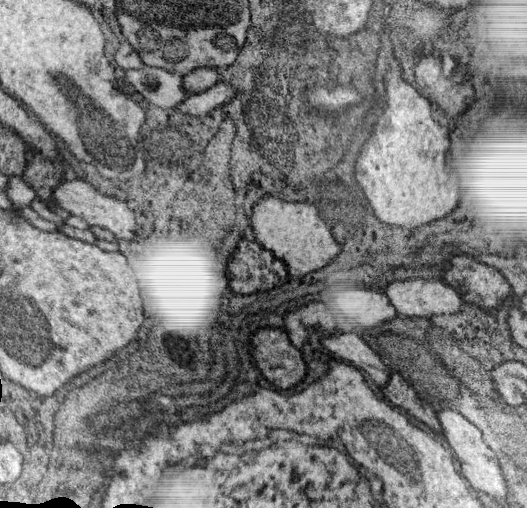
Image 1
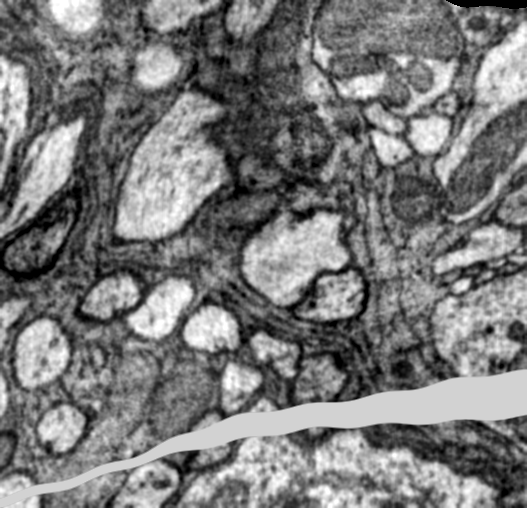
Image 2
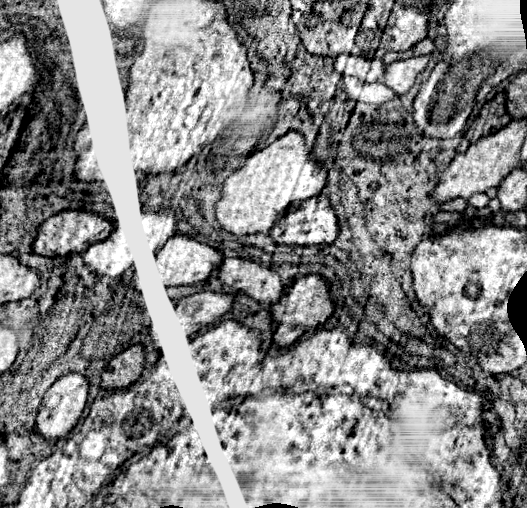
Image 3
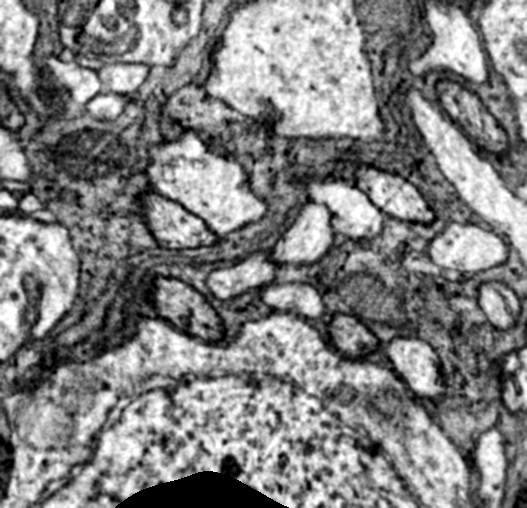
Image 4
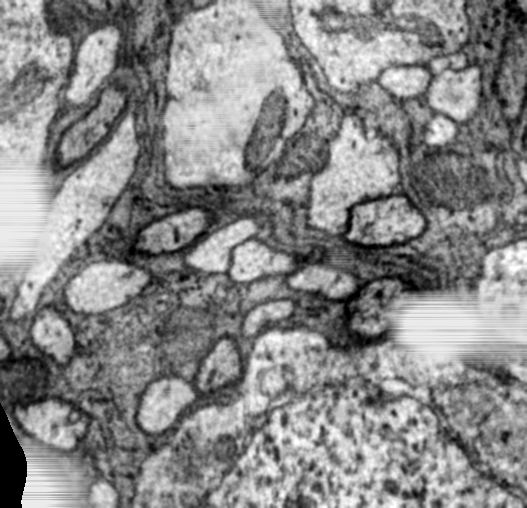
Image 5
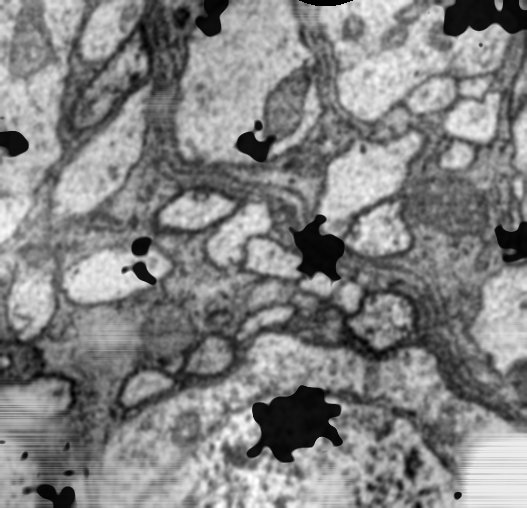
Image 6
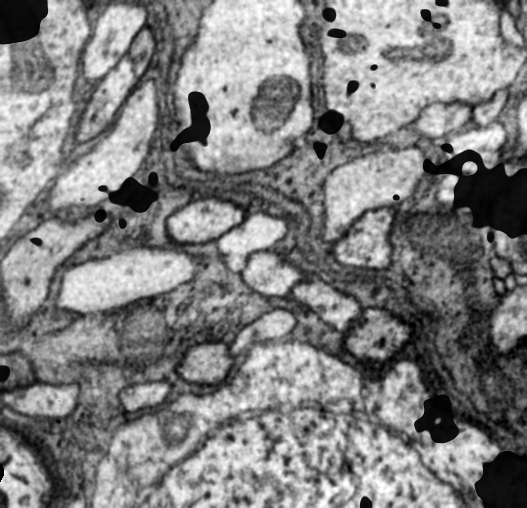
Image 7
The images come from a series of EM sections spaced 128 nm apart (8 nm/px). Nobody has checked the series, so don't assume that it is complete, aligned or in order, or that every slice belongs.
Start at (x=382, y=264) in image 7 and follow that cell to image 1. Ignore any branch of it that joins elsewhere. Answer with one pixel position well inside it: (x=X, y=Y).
(x=251, y=270)

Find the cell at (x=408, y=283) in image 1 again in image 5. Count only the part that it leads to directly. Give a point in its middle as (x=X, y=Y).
(x=212, y=256)

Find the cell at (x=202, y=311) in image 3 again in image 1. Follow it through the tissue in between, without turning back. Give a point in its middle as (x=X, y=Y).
(x=347, y=346)

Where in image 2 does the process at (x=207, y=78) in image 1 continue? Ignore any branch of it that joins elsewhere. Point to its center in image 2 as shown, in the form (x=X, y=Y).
(x=376, y=114)

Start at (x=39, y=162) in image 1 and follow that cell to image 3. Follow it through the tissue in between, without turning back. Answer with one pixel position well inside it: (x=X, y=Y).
(x=492, y=117)

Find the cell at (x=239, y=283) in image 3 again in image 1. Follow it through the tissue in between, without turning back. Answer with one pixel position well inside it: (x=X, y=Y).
(x=299, y=322)

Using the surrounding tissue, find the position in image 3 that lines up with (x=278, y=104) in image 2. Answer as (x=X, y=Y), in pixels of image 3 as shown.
(x=249, y=52)

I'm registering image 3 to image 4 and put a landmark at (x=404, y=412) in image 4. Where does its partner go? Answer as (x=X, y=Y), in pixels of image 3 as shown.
(x=87, y=434)

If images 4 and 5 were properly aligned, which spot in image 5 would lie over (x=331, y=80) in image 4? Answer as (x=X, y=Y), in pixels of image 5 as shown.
(x=194, y=134)

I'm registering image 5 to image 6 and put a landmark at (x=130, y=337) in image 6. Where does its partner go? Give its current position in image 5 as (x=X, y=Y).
(x=153, y=334)

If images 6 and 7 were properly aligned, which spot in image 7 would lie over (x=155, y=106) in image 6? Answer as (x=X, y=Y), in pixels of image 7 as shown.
(x=147, y=124)

